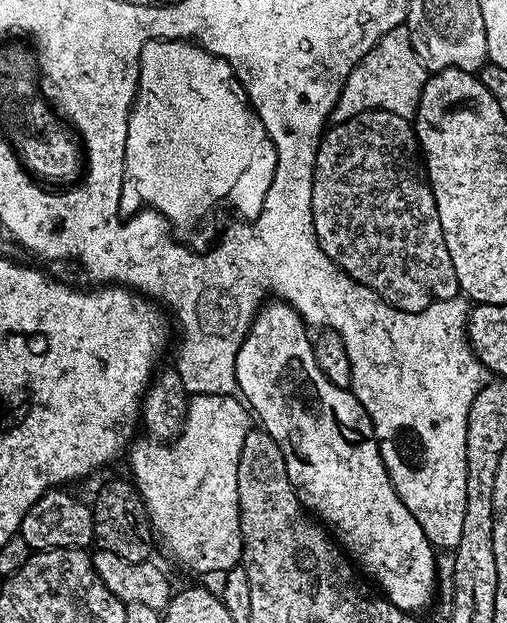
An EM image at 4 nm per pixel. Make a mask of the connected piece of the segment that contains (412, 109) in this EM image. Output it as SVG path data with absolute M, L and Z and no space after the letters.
M401 26L390 30L370 50L368 59L358 69L358 80L355 75L346 78L342 86L342 94L334 106L330 117L332 124L346 122L346 118L356 116L359 112L369 112L372 108L381 108L390 114L398 114L409 118L415 117L416 107L422 98L422 90L430 73L418 58L414 46L410 42L407 27Z

